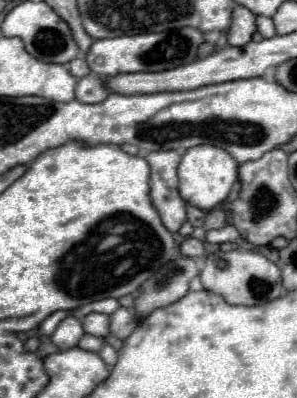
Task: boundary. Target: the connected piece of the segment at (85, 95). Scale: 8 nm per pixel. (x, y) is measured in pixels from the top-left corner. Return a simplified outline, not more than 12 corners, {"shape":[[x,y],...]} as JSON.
{"shape":[[88,74],[78,80],[76,98],[96,104],[110,90],[102,78]]}

